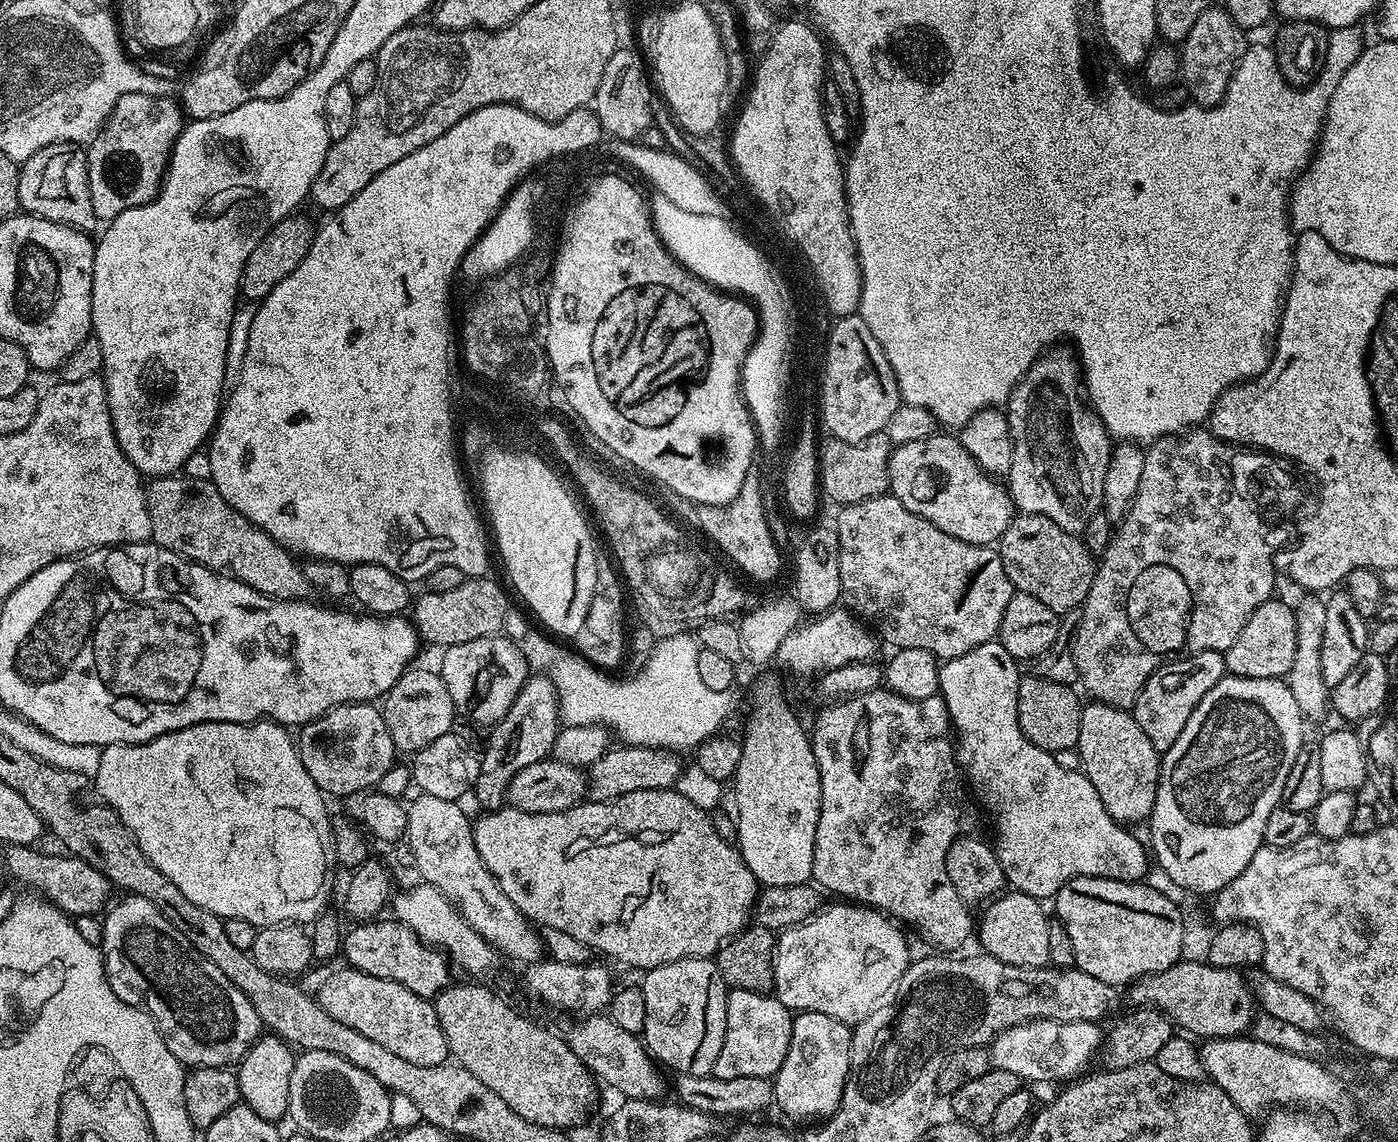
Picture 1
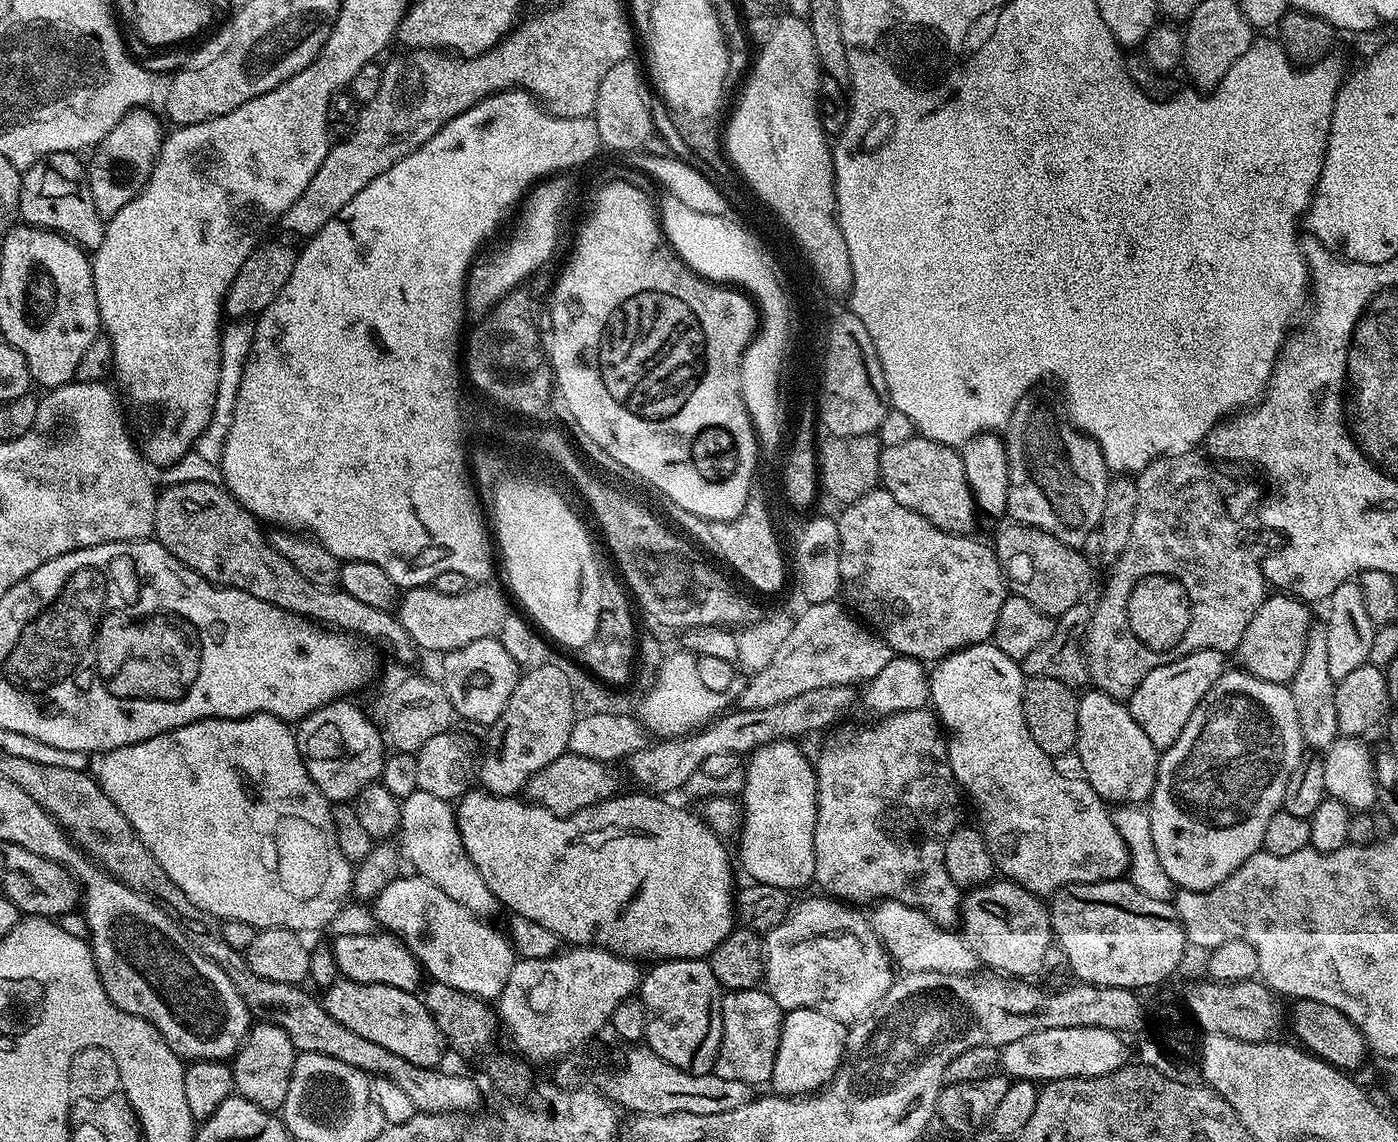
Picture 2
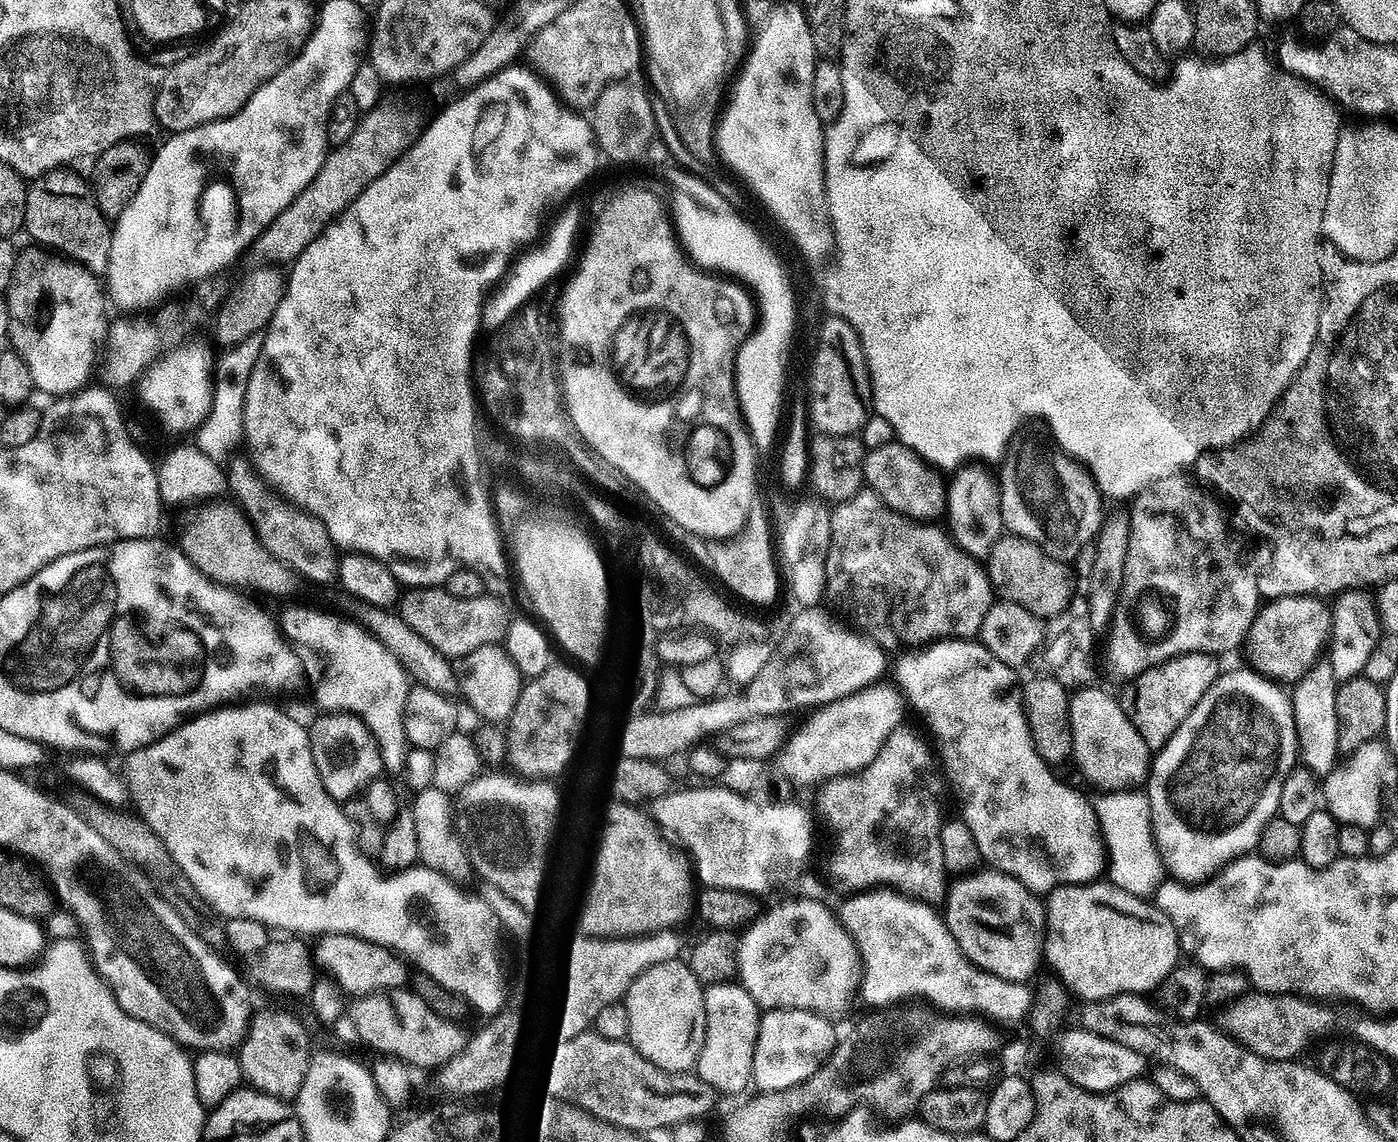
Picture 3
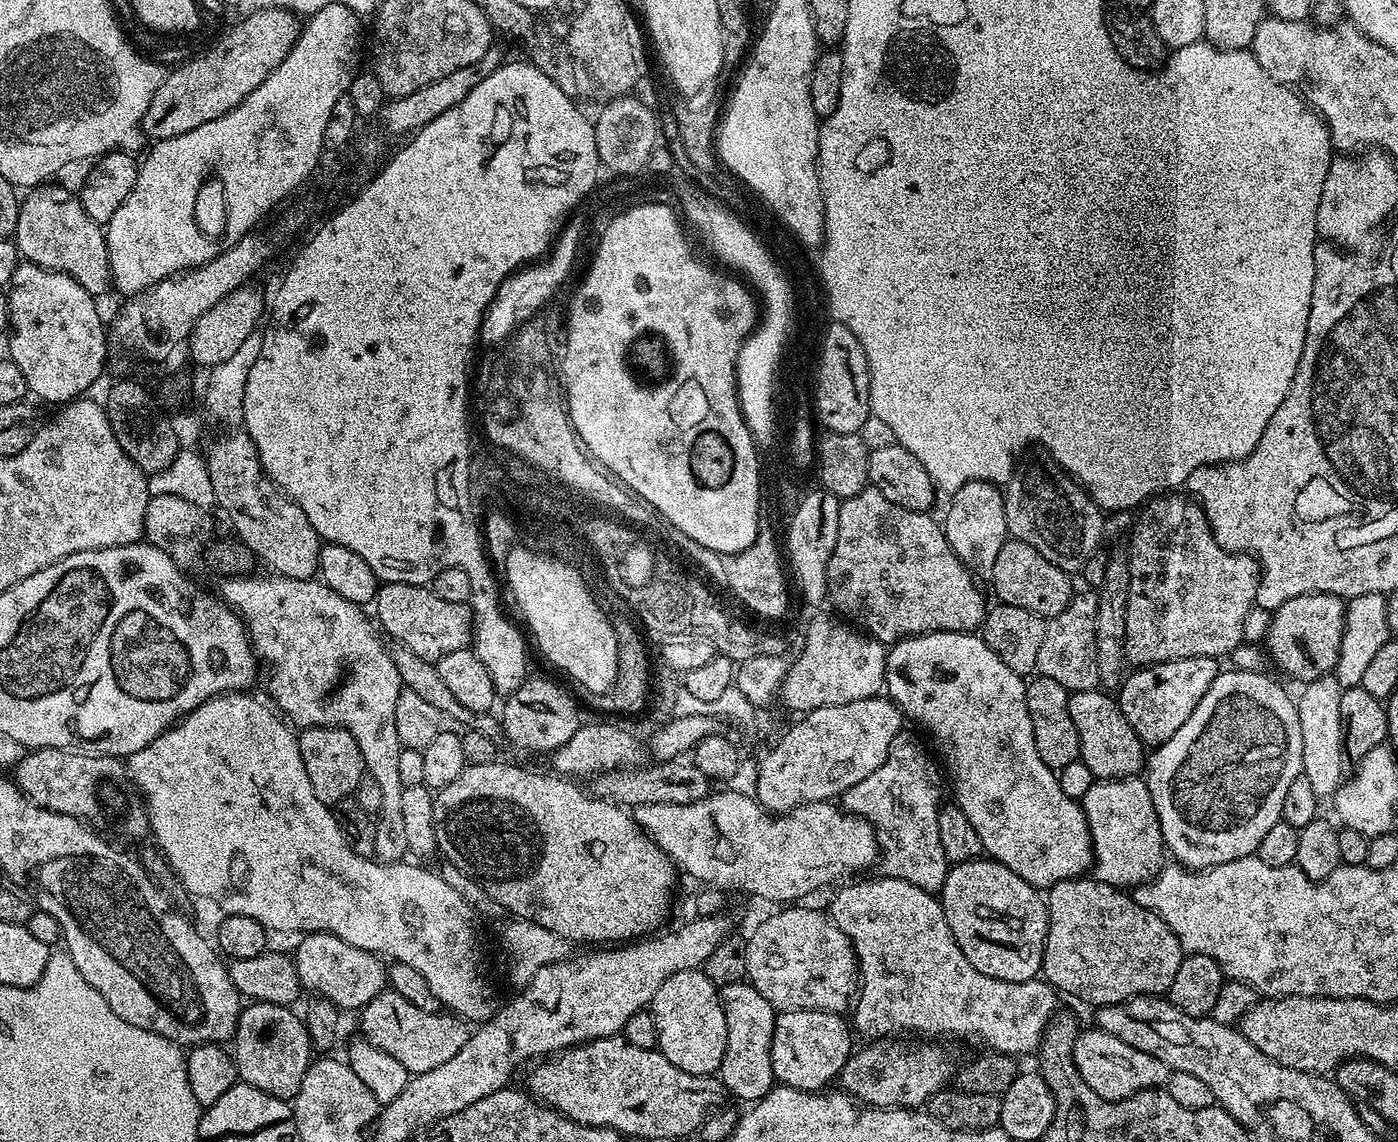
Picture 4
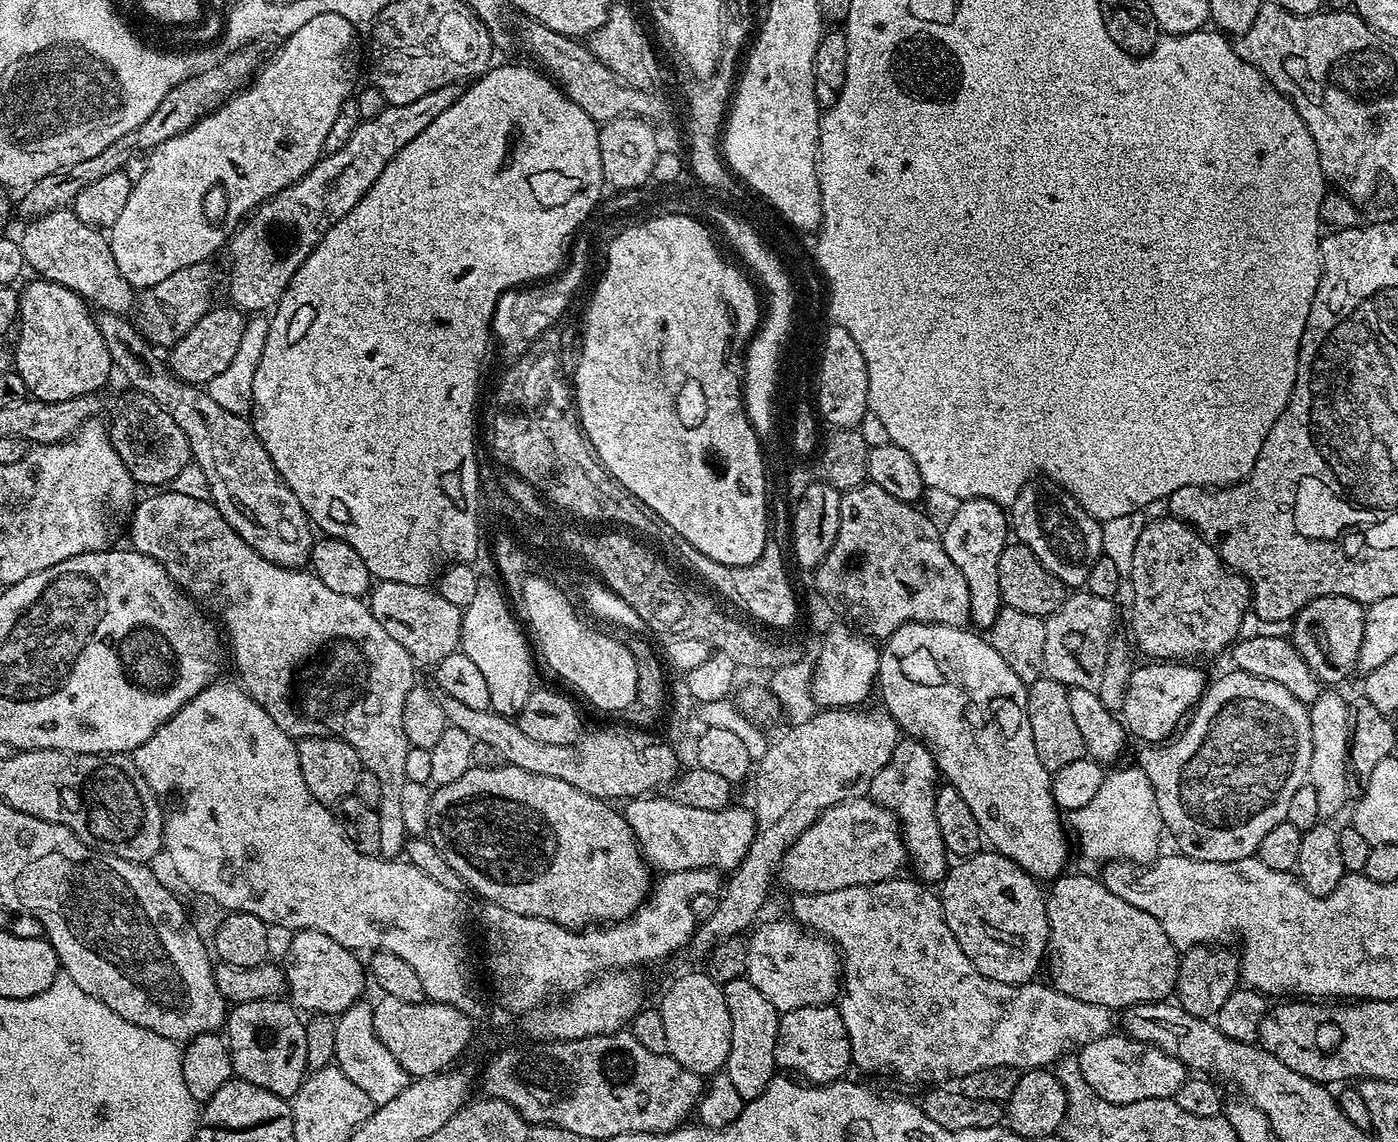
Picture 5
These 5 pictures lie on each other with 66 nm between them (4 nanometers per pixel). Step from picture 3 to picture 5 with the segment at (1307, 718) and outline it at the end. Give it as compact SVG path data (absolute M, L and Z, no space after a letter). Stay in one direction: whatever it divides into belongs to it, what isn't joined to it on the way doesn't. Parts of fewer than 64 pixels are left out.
M1336 690L1321 691L1320 697L1308 708L1308 721L1312 735L1310 766L1307 783L1314 786L1318 794L1318 810L1321 817L1332 818L1344 808L1348 800L1348 776L1350 764L1348 759L1348 741L1350 739L1350 704L1336 693Z

